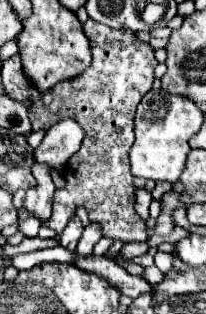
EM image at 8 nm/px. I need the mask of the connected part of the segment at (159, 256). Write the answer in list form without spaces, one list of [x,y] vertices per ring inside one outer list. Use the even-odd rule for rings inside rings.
[[[157,252],[155,254],[155,266],[167,274],[167,270],[173,268],[173,254],[167,254],[167,252]]]

